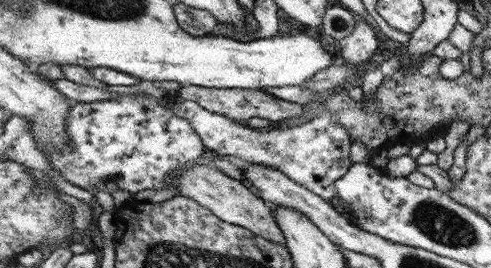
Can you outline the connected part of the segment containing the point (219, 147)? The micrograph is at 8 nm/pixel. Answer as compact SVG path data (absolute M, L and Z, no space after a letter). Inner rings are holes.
M158 99L158 101L162 105L171 107L178 117L188 119L196 129L197 135L200 136L205 146L208 146L211 151L219 155L227 155L229 158L241 163L251 162L276 168L295 182L301 183L305 188L321 195L321 198L324 198L326 201L336 197L335 182L339 181L353 165L351 161L351 148L353 146L351 135L348 133L348 130L345 130L338 123L338 116L335 113L323 113L318 117L309 118L302 125L295 127L281 126L270 131L258 132L246 126L246 124L233 122L225 115L205 110L205 107L199 106L199 104L189 99L180 99L179 102L173 102L173 104L166 104L162 99Z

